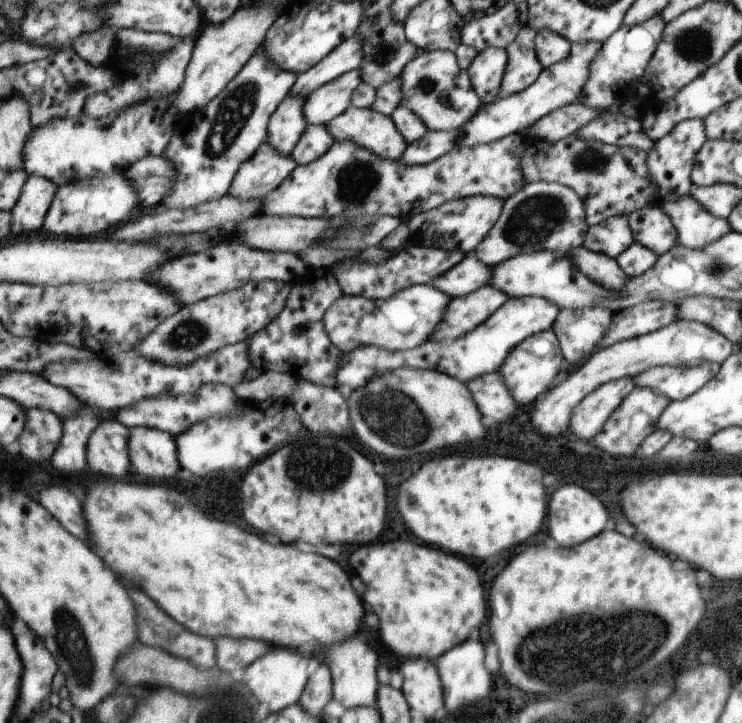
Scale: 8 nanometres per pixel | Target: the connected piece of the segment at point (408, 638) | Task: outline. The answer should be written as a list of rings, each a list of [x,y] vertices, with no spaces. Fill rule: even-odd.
[[[395,540],[391,544],[369,544],[357,548],[349,556],[349,564],[365,584],[363,598],[365,604],[371,604],[371,610],[377,614],[381,642],[401,658],[439,659],[443,652],[461,644],[487,616],[487,604],[483,600],[483,588],[477,572],[461,558],[453,558],[441,550]]]

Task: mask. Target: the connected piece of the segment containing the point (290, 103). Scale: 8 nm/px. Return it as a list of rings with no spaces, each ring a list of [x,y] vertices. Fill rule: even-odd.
[[[287,94],[270,115],[266,144],[275,148],[281,155],[292,155],[295,144],[307,126],[303,116],[305,100],[302,97]]]

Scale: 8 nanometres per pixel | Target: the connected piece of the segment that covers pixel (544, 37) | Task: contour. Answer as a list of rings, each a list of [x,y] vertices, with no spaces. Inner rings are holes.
[[[539,29],[536,32],[535,50],[541,67],[549,67],[565,61],[571,53],[571,44],[561,35]]]

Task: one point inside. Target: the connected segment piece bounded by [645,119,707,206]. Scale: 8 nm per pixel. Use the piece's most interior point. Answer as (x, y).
(669, 162)

